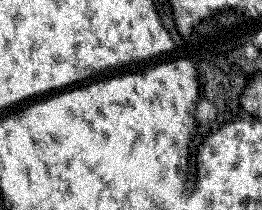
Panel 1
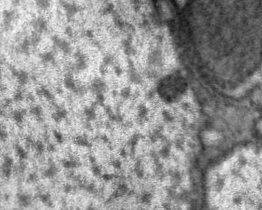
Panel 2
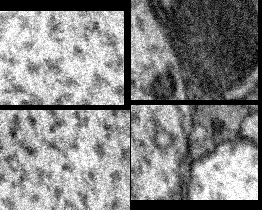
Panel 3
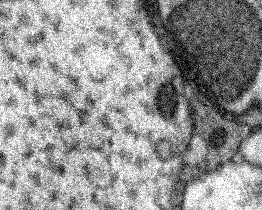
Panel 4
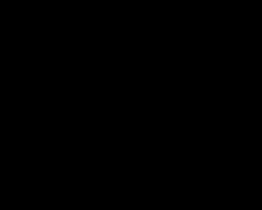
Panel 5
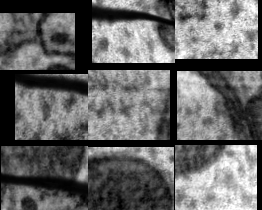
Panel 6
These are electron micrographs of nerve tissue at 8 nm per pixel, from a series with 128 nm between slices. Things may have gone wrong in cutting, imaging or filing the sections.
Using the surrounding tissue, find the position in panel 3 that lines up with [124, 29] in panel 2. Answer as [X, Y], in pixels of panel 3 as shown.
[118, 39]

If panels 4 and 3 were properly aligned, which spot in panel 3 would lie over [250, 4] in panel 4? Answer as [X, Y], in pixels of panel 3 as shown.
[246, 0]

